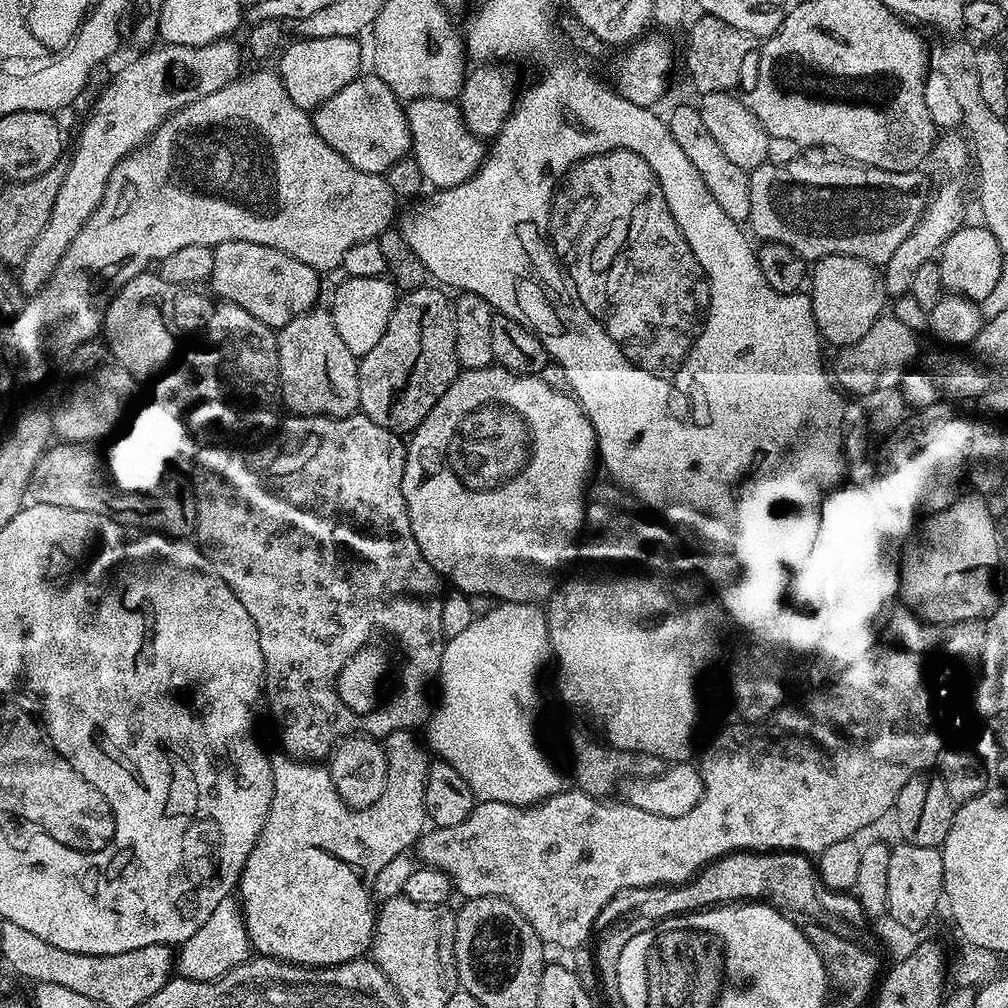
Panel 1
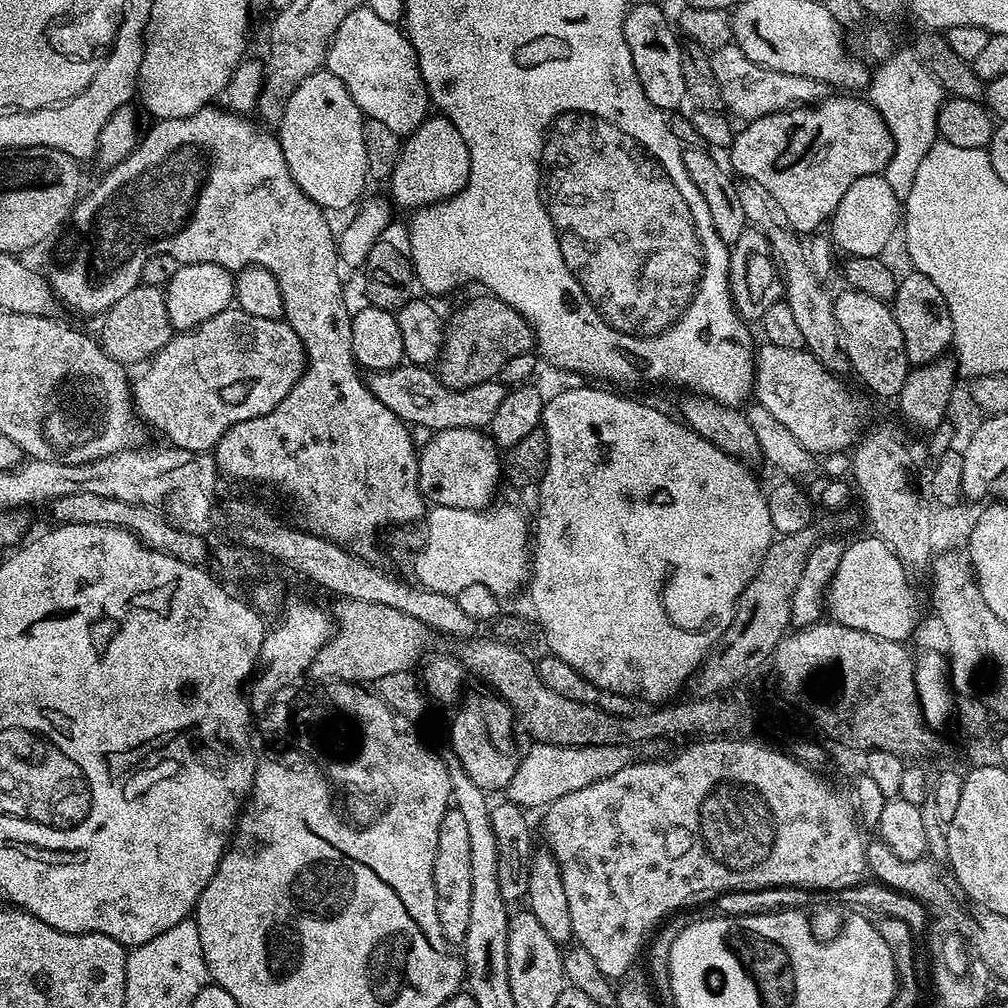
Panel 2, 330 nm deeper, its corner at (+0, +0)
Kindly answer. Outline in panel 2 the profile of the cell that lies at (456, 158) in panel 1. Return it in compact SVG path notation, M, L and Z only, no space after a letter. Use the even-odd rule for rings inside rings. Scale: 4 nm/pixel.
M366 6L346 14L346 22L338 26L332 44L328 47L326 68L338 78L342 78L346 90L350 90L350 98L354 98L354 102L367 119L384 123L390 130L394 130L394 134L402 138L411 136L415 128L430 115L428 87L425 86L420 73L418 58L411 40L397 25L378 18L378 14L374 14L374 10Z

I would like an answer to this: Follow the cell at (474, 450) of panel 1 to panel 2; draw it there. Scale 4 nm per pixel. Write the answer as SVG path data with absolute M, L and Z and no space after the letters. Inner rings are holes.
M447 428L429 437L428 445L425 448L423 445L418 452L420 493L425 501L432 506L470 511L487 509L495 501L492 499L496 496L496 487L502 484L502 460L496 445L478 428Z

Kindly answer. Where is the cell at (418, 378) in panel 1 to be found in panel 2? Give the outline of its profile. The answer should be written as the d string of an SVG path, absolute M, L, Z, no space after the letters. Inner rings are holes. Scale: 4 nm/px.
M480 294L469 304L464 304L446 324L444 346L438 361L438 375L447 388L466 388L495 381L502 366L518 354L532 352L534 337L532 327L518 310L491 294Z

